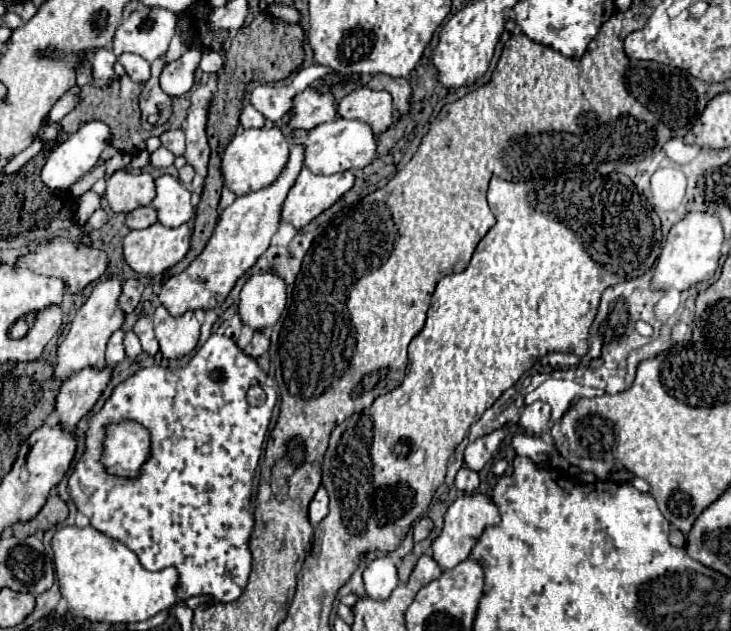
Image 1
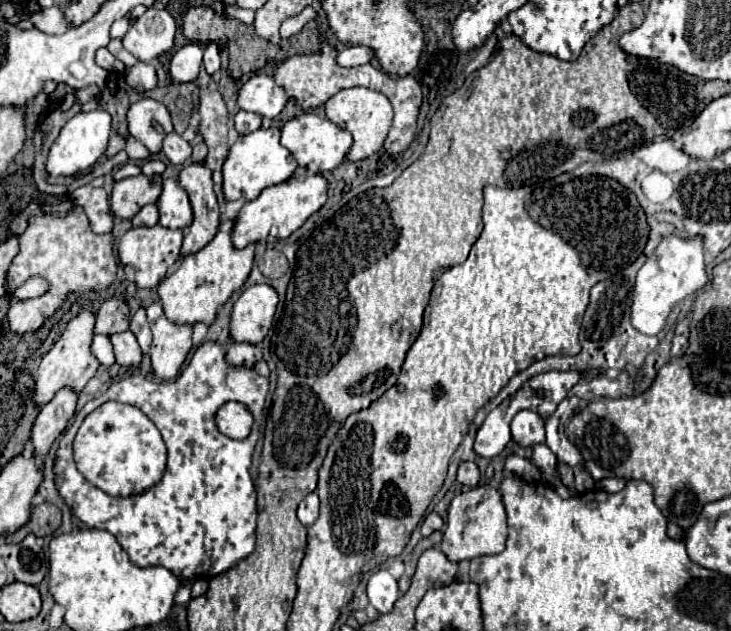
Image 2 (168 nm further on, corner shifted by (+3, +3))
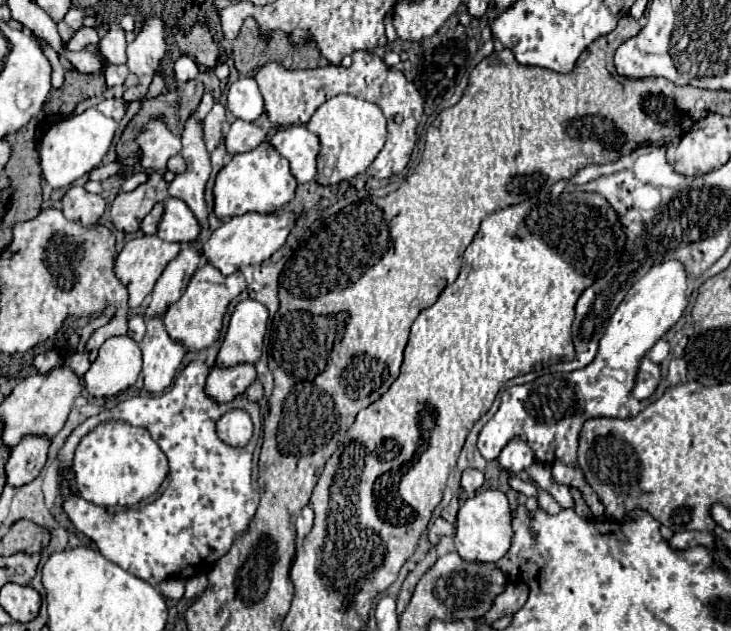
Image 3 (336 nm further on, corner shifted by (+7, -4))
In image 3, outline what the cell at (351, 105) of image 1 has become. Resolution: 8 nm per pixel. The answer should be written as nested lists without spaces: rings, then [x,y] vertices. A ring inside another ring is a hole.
[[[337,95],[325,101],[309,119],[307,129],[319,137],[321,151],[317,157],[317,183],[335,185],[363,173],[385,143],[385,119],[379,107],[351,95]]]

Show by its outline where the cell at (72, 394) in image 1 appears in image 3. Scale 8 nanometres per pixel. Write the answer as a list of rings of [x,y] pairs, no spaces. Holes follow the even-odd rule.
[[[39,437],[23,439],[13,451],[5,465],[5,479],[11,487],[21,487],[31,483],[43,469],[47,459],[47,449],[51,441]]]

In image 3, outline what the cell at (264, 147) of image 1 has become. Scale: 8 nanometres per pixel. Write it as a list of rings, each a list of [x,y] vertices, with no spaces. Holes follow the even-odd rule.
[[[265,141],[255,151],[235,155],[231,163],[219,171],[213,187],[213,201],[215,201],[213,213],[221,221],[227,221],[235,215],[245,215],[251,211],[265,213],[265,215],[275,213],[295,197],[295,187],[297,187],[297,181],[289,171],[287,159],[283,159],[271,147],[271,143]]]

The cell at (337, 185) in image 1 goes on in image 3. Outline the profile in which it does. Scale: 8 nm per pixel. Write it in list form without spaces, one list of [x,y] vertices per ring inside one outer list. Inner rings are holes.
[[[281,209],[271,215],[245,213],[239,217],[231,217],[219,229],[215,229],[207,241],[201,243],[201,255],[207,259],[209,265],[219,269],[225,277],[235,271],[241,271],[247,265],[259,265],[267,261],[285,243],[289,231],[295,225],[295,219],[297,215],[287,209]]]

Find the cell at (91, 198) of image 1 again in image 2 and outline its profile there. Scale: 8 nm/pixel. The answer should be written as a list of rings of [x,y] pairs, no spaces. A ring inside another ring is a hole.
[[[128,162],[122,165],[114,174],[115,181],[122,180],[129,176],[136,176],[141,173],[141,168],[134,163]]]

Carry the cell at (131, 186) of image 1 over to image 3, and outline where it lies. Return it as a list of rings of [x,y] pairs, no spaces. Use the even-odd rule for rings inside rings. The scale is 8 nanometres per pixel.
[[[155,171],[149,175],[149,181],[139,185],[135,191],[121,191],[115,197],[111,205],[111,223],[117,231],[135,233],[139,231],[139,225],[151,207],[159,201],[165,201],[167,197],[167,181]]]

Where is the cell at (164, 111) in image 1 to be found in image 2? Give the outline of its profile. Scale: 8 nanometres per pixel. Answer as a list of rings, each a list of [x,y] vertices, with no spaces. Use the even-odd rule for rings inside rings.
[[[137,62],[135,68],[125,70],[125,78],[127,78],[127,84],[131,88],[135,88],[137,92],[149,92],[149,90],[157,88],[155,68],[145,62]]]

